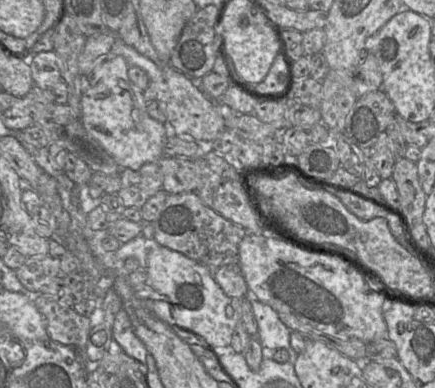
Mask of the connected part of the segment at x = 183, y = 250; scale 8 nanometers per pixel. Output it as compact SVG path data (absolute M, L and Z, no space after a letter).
M195 192L168 194L157 218L153 221L153 239L160 246L203 264L228 297L241 299L240 320L249 335L248 345L242 355L249 368L257 371L262 361L263 346L258 338L258 326L251 307L250 293L238 260L239 244L246 234L242 227L206 206Z

